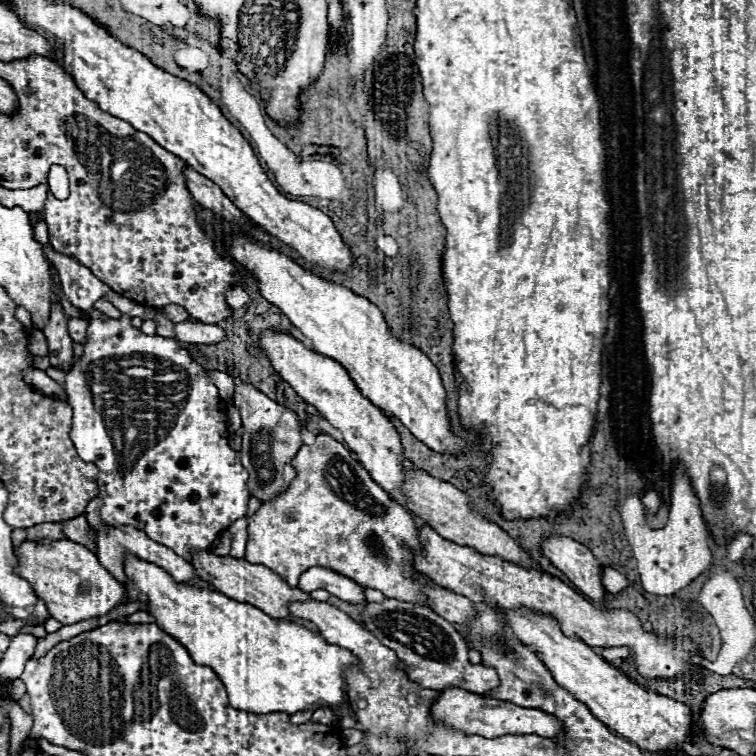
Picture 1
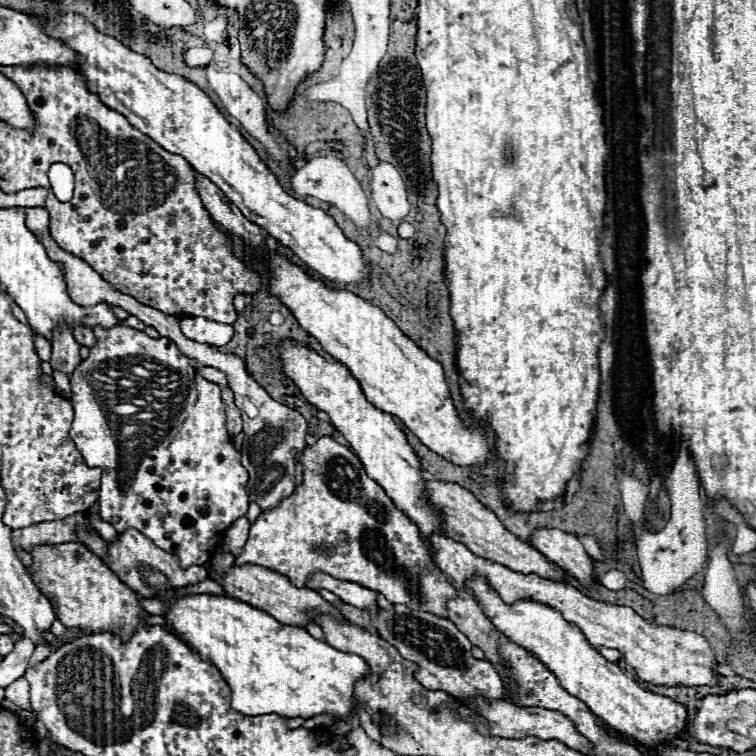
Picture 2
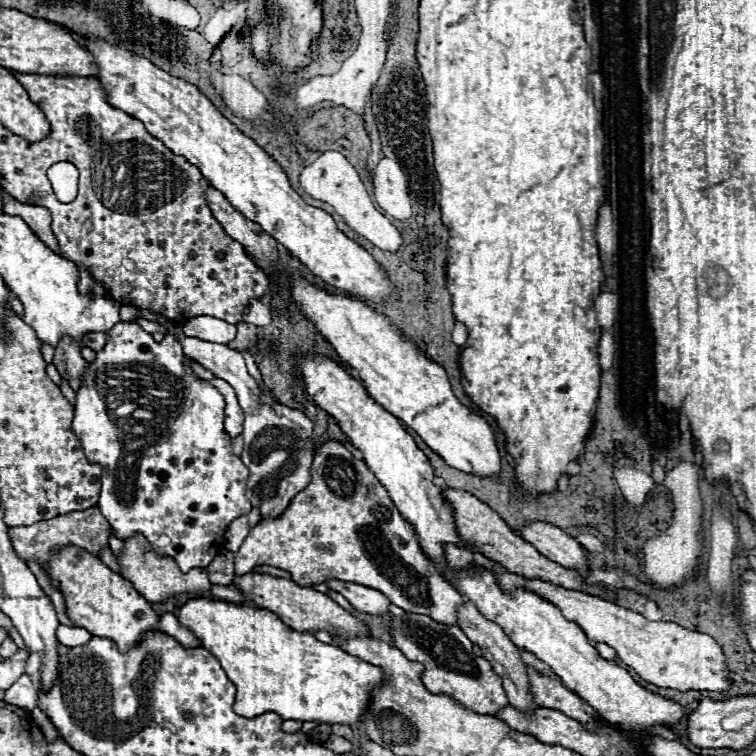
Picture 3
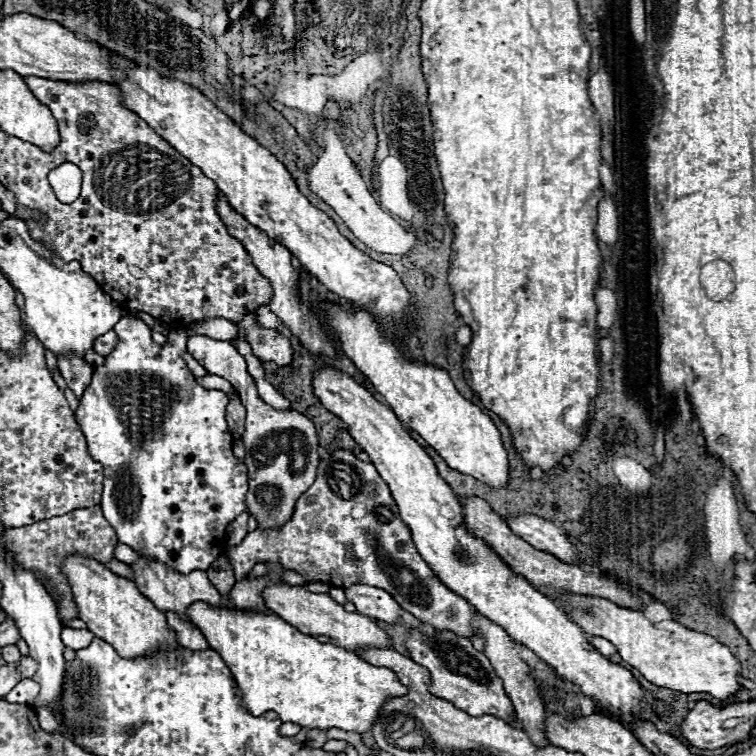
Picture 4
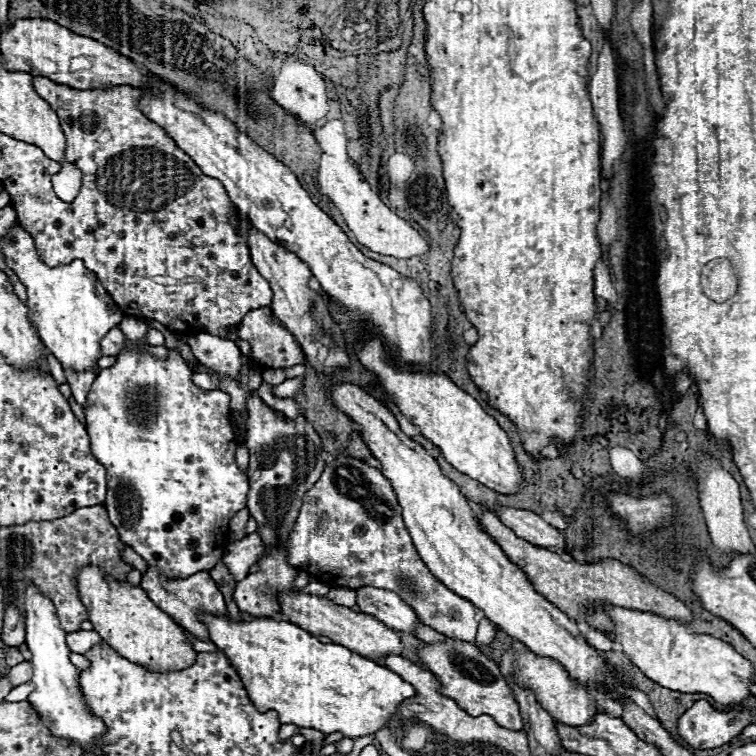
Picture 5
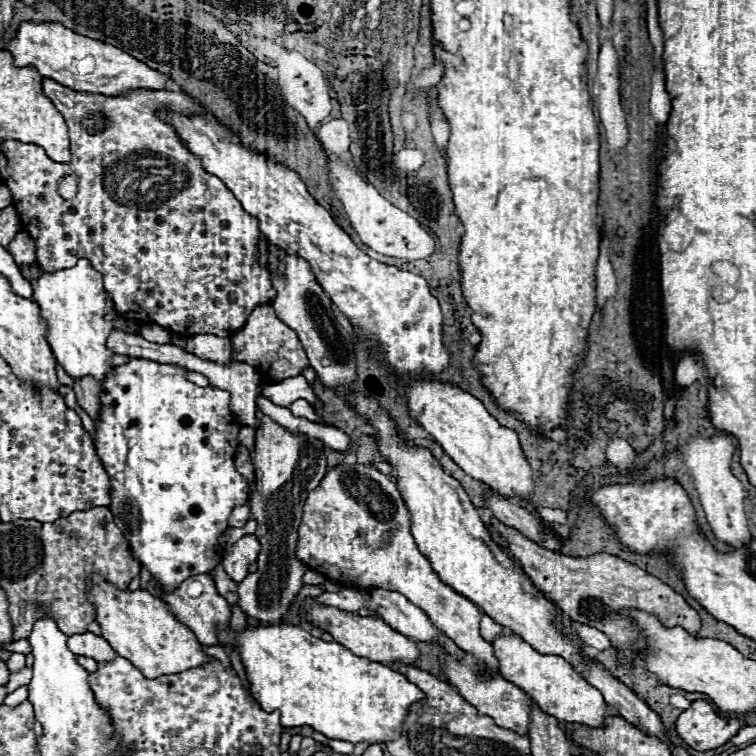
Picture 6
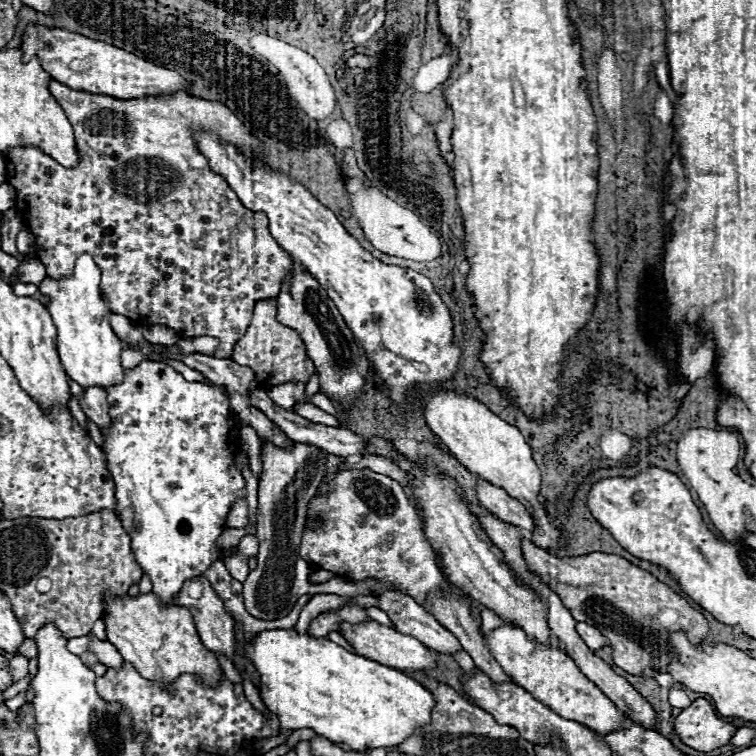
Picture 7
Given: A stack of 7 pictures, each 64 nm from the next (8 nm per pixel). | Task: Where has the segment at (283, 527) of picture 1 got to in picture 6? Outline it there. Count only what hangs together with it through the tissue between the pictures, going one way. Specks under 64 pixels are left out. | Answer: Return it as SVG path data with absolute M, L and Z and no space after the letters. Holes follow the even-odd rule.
M336 464L332 470L326 472L326 476L320 480L318 488L308 494L304 504L304 514L298 528L298 548L296 558L306 564L308 570L320 572L326 576L328 582L336 582L346 588L384 588L392 592L404 594L414 606L422 608L430 622L442 630L448 638L456 642L458 648L472 652L478 660L486 662L490 668L498 668L498 660L494 656L494 648L490 642L480 638L478 624L480 624L480 610L474 602L454 592L450 586L446 586L436 572L432 572L430 562L422 556L418 550L412 534L410 534L410 518L408 510L404 506L404 500L396 488L396 482L378 472L376 468L368 464ZM254 534L240 538L234 546L226 548L222 566L234 582L242 582L248 576L248 566L256 562L260 552L260 542Z

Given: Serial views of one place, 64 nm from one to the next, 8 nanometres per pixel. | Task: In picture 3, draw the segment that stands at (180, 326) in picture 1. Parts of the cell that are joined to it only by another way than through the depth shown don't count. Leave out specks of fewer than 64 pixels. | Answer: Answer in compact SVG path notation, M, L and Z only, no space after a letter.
M212 316L190 318L190 320L184 322L182 330L184 330L186 336L200 338L200 340L214 342L214 344L228 344L236 336L234 324L228 324L228 322L212 318Z

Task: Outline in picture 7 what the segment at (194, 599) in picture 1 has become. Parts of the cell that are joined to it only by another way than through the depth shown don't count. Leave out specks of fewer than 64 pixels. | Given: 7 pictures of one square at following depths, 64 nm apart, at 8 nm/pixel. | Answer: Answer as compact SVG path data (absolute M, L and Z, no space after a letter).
M282 628L264 630L246 642L244 652L258 674L258 692L262 702L272 714L278 714L284 730L312 728L330 742L344 742L352 750L366 752L372 748L396 746L430 722L434 698L420 682L396 668L352 654L326 638L314 638L310 634Z

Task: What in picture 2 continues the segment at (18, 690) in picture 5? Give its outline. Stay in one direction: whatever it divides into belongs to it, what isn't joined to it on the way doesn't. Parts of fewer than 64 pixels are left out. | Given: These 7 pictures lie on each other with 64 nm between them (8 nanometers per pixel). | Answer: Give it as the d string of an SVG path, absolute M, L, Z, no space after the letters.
M18 678L10 686L6 686L6 698L12 700L14 704L18 704L20 708L30 710L30 686L28 686L28 682L24 678Z

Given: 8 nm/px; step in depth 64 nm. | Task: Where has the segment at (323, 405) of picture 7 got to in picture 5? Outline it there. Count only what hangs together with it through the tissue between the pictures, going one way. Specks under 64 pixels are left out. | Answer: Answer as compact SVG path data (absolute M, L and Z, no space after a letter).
M290 378L290 380L284 380L282 384L274 386L272 392L276 398L294 398L300 392L300 388L302 388L300 378Z

